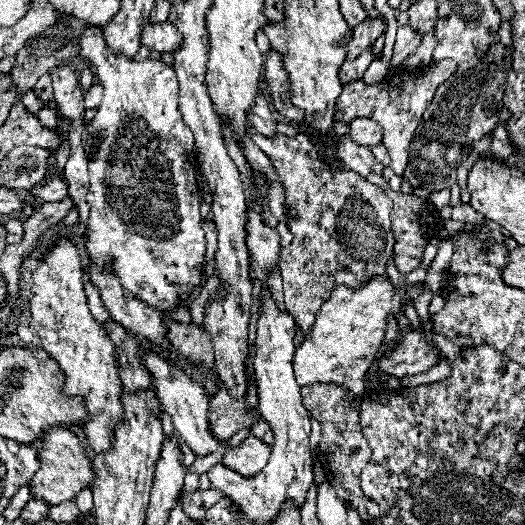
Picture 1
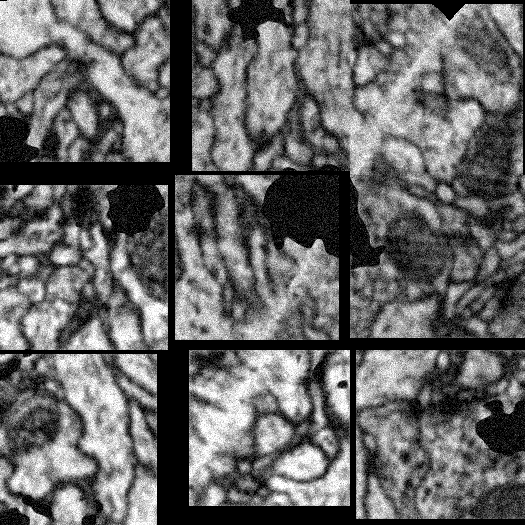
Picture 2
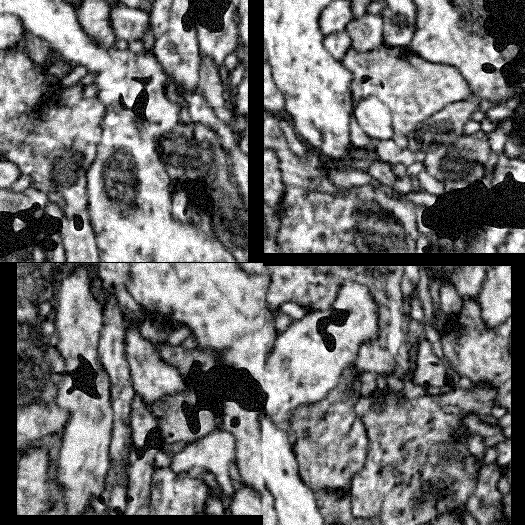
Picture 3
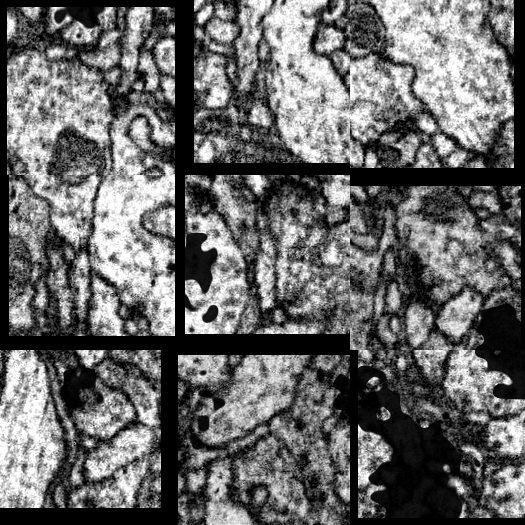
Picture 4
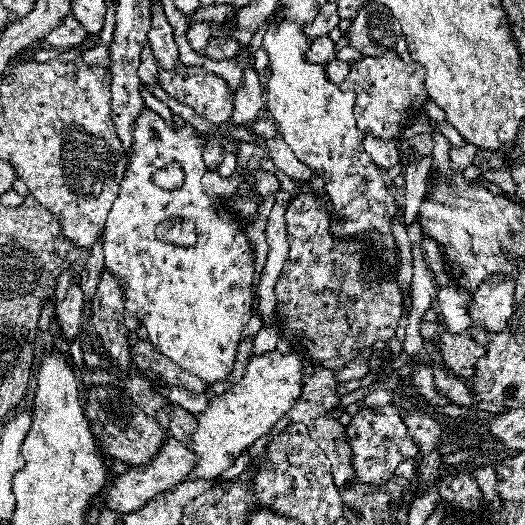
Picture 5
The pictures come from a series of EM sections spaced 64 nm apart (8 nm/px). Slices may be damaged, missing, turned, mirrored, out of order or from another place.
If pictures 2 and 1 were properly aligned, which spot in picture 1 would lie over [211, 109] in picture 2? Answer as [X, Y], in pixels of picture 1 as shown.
[168, 60]

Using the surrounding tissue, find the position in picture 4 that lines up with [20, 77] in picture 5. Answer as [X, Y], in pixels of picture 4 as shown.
[25, 72]

